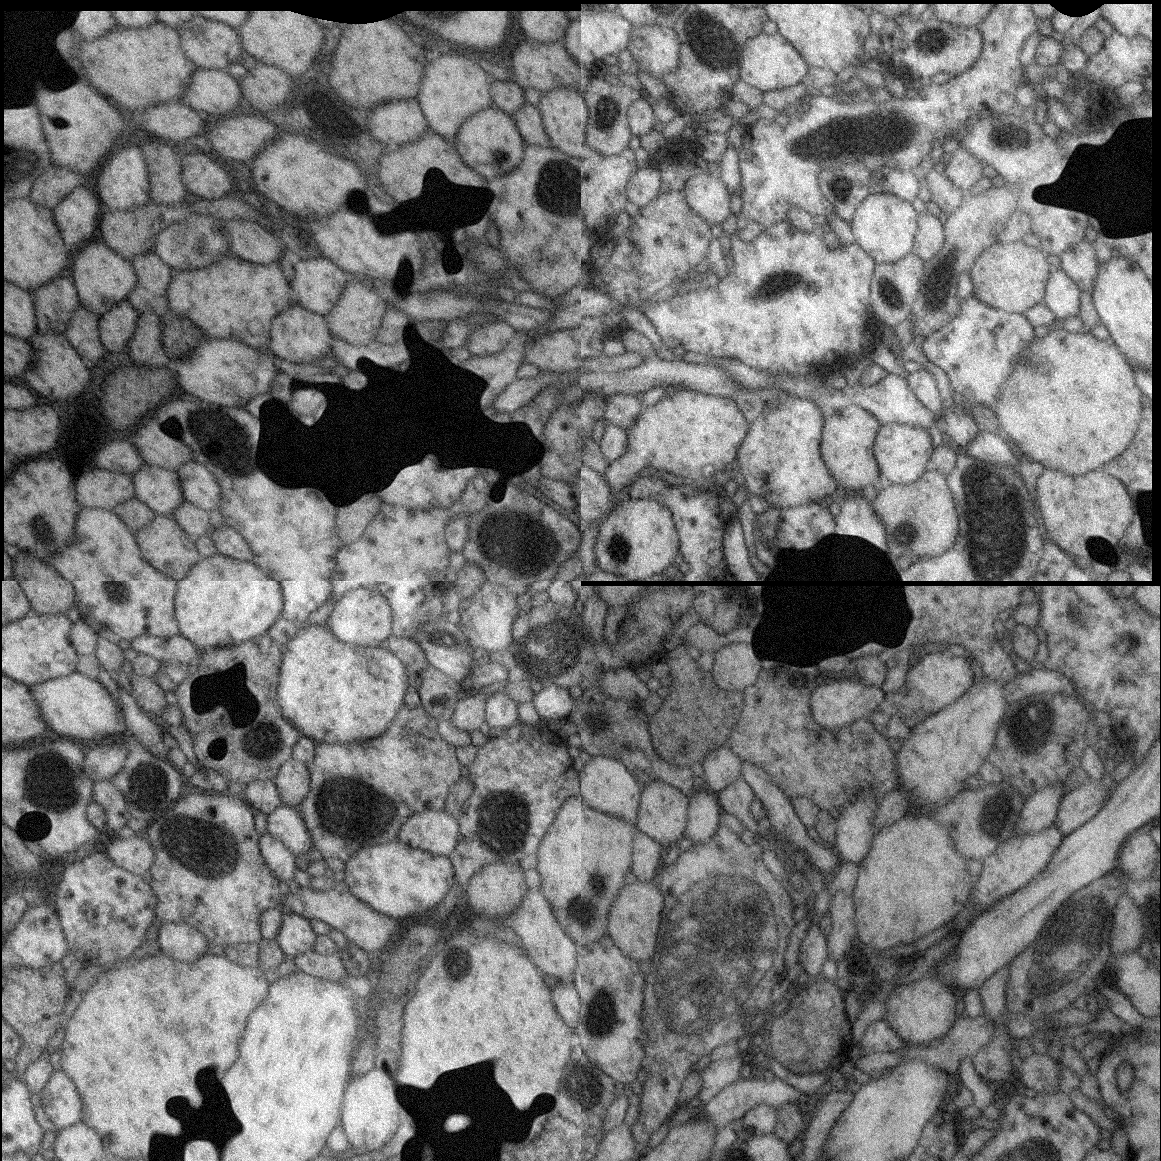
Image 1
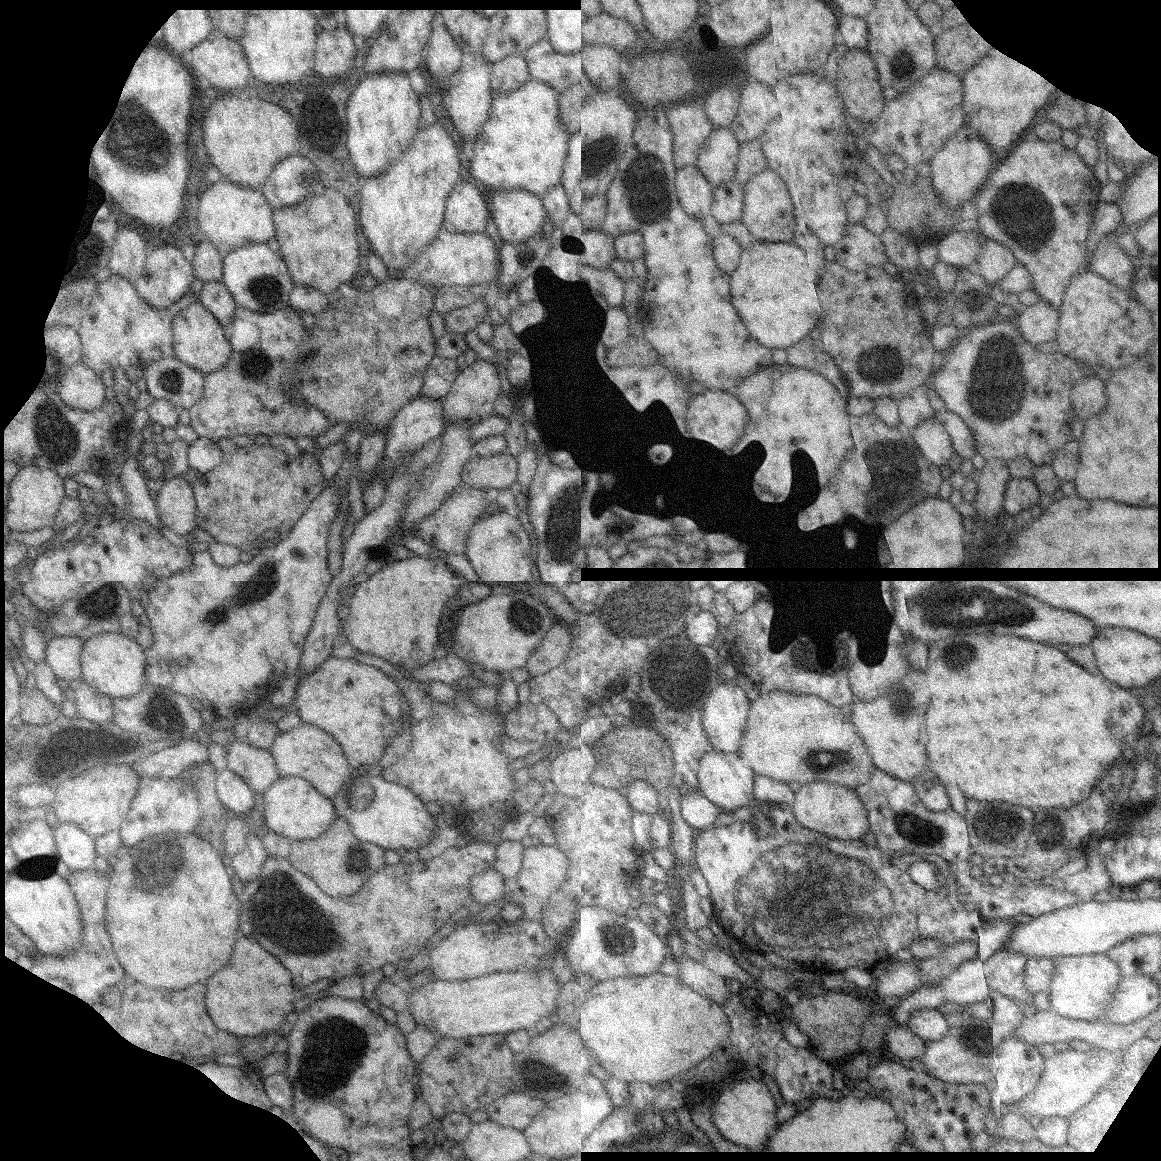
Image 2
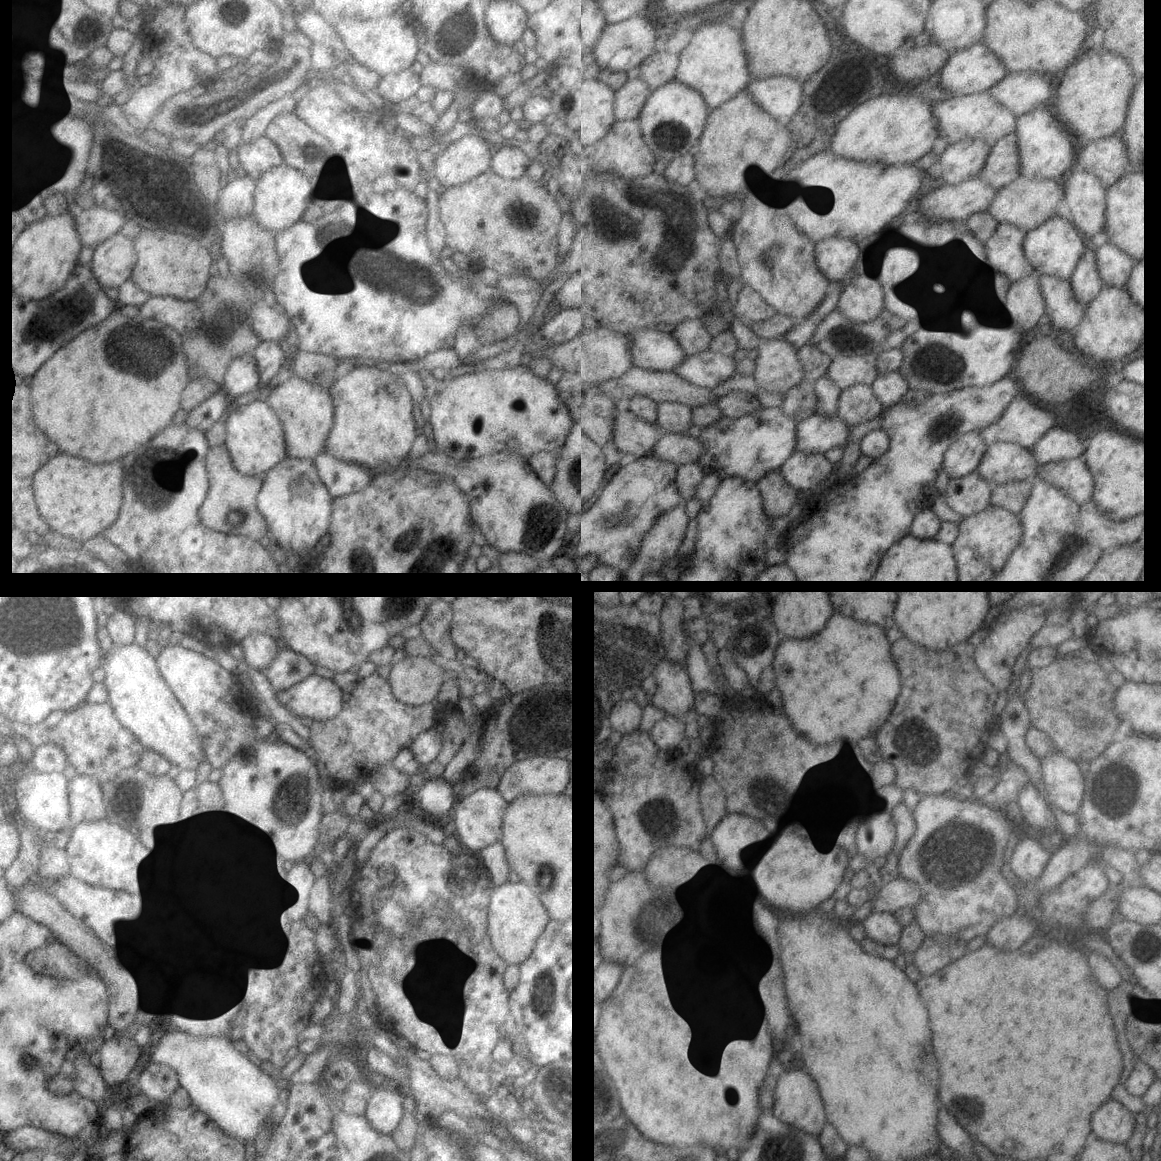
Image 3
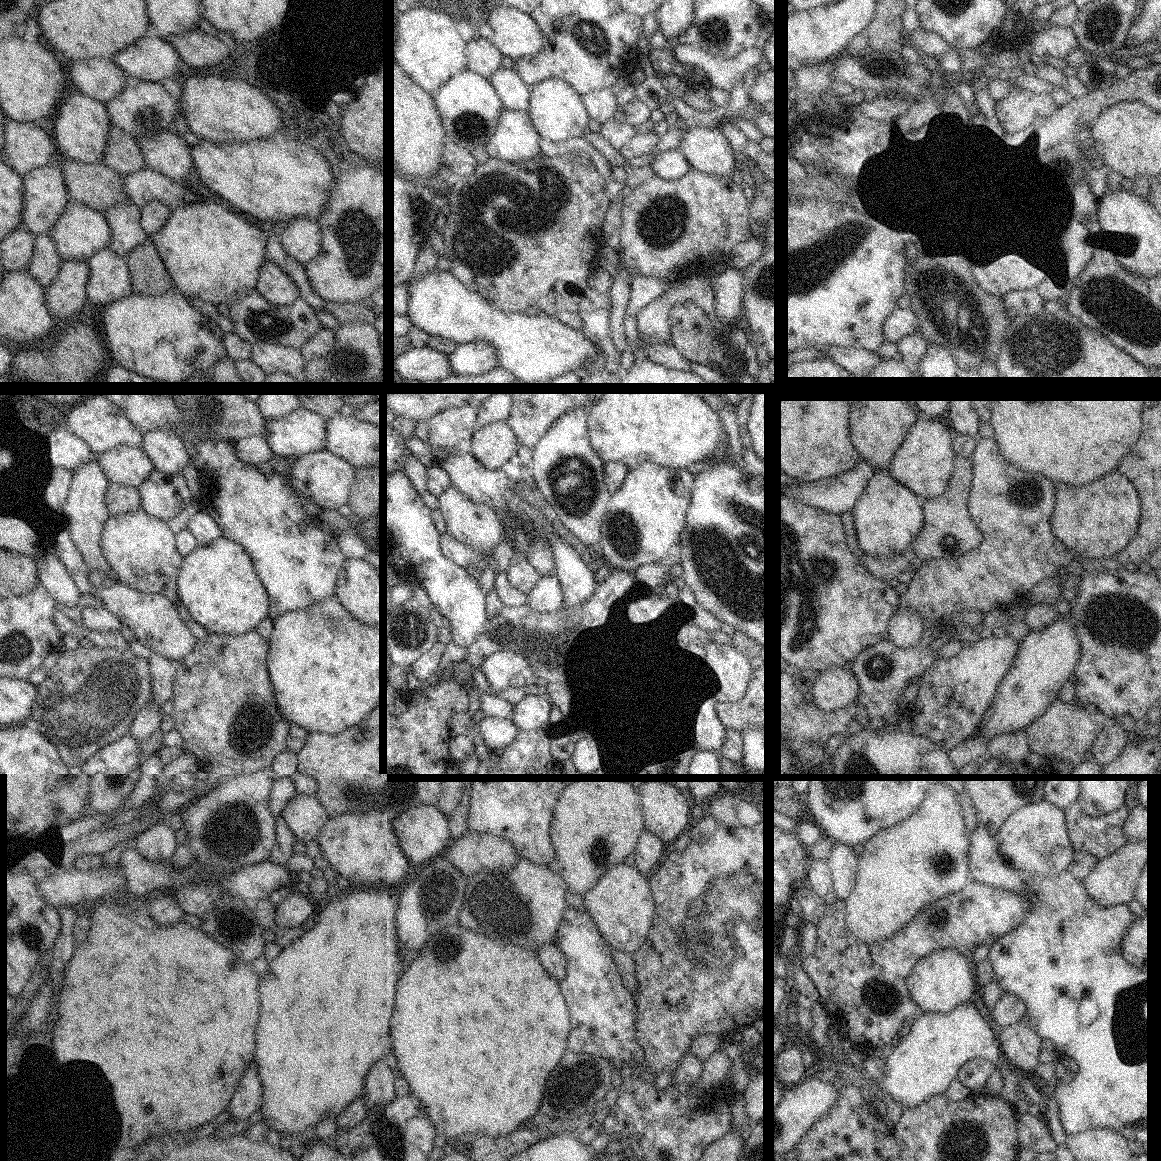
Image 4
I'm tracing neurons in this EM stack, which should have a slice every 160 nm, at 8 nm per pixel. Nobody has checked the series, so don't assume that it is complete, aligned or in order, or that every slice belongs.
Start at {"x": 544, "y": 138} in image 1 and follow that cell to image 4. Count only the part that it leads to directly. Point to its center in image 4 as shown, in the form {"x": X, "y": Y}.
{"x": 516, "y": 94}

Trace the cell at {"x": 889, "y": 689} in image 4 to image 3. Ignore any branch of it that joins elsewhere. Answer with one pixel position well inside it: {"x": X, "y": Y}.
{"x": 289, "y": 668}

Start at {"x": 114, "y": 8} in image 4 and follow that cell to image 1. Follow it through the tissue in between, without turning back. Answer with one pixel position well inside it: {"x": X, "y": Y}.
{"x": 144, "y": 68}

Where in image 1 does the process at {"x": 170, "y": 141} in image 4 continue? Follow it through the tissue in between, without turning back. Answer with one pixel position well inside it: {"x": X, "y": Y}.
{"x": 203, "y": 176}

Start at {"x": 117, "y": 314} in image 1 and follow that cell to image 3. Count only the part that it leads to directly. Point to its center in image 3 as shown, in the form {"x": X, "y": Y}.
{"x": 1064, "y": 312}

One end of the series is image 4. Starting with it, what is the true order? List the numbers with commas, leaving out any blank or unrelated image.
4, 3, 2, 1

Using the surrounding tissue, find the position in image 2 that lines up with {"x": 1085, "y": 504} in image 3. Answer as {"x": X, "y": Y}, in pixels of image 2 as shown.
{"x": 788, "y": 70}

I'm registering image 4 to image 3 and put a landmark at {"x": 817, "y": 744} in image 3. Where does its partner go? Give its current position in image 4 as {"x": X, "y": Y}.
{"x": 348, "y": 740}

